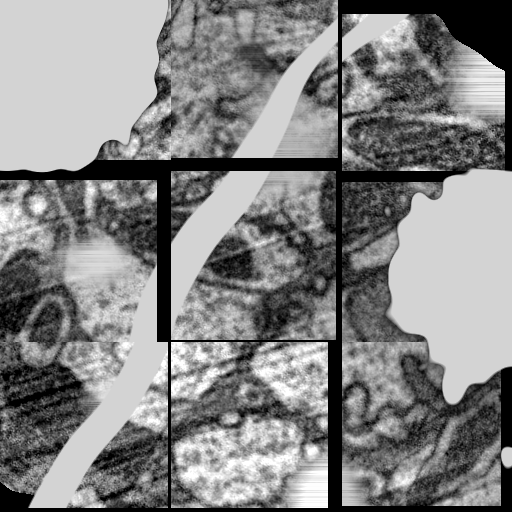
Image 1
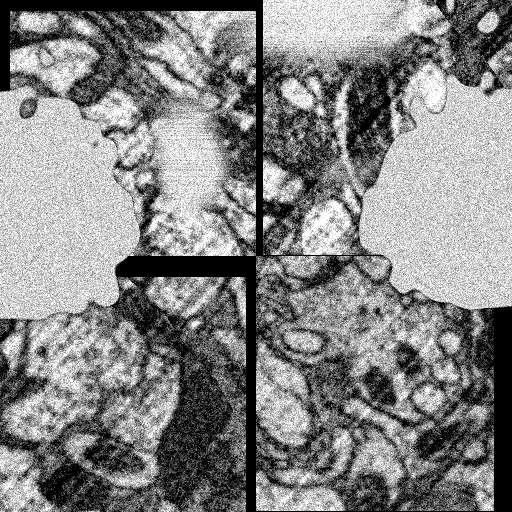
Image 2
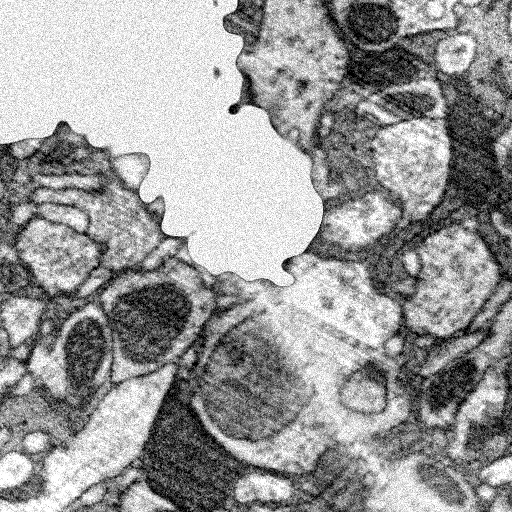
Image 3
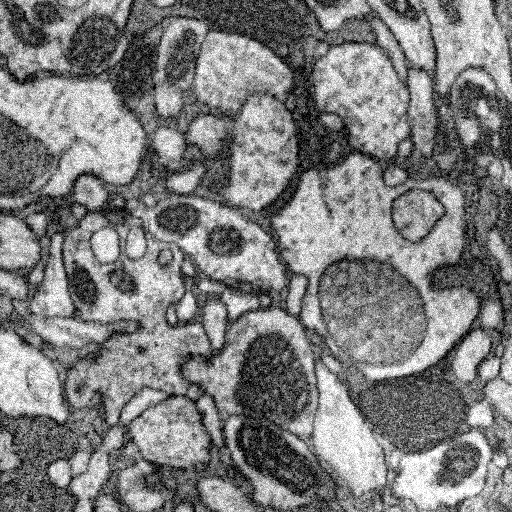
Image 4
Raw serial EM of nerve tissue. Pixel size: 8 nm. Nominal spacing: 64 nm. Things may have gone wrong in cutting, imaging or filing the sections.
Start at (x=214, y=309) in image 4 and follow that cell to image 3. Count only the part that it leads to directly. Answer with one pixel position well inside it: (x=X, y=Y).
(x=167, y=246)

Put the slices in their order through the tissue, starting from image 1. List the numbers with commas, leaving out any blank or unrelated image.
1, 2, 4, 3

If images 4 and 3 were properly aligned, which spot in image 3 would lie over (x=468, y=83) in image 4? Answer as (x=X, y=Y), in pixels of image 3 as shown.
(x=511, y=371)

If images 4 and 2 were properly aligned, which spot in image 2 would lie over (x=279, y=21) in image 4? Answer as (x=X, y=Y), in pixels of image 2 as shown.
(x=208, y=398)

